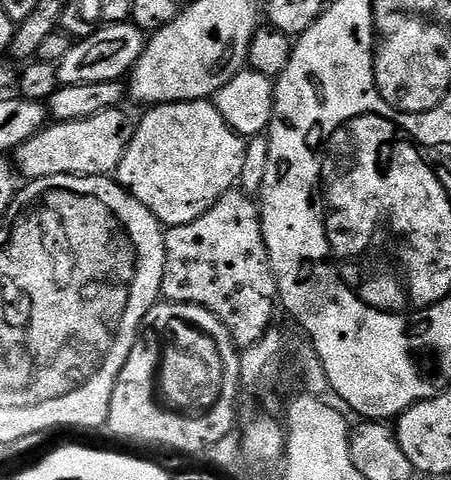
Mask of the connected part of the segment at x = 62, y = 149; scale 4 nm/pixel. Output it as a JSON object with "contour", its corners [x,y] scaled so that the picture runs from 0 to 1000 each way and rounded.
{"contour":[[[257,223],[166,254],[111,256],[38,306],[35,356],[49,369],[55,365],[58,377],[115,367],[242,367],[257,360],[297,271],[284,238],[268,231]]]}

